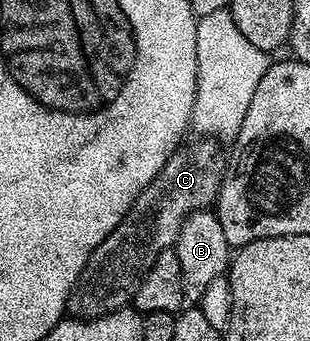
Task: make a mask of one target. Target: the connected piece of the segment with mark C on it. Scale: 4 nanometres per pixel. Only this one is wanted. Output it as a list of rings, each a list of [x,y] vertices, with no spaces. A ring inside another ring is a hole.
[[[197,137],[194,140],[194,143],[186,142],[177,148],[147,189],[139,193],[121,224],[93,250],[69,295],[67,311],[70,316],[98,319],[100,315],[128,308],[155,257],[176,244],[186,217],[216,204],[221,177],[227,166],[226,156],[221,156],[208,138]]]

